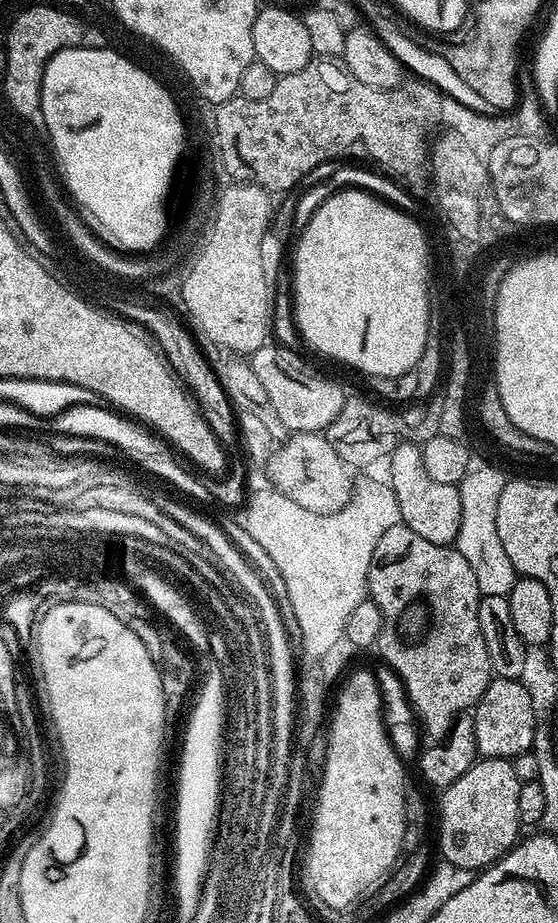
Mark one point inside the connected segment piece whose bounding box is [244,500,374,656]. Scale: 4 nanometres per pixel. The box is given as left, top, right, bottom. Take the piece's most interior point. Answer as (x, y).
(326, 583)

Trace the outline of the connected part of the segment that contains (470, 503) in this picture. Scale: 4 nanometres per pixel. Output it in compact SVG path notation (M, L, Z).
M481 464L478 470L468 471L458 485L459 497L462 498L462 522L454 546L470 563L483 596L507 596L518 579L517 570L502 547L497 528L498 501L507 481L507 475L504 476L500 469Z

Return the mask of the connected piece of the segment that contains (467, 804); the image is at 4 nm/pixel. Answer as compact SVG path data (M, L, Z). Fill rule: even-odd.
M497 756L477 759L476 763L458 778L449 788L443 789L440 796L440 852L443 863L459 868L483 870L501 860L514 847L522 836L522 825L518 818L518 790L522 776L516 773L511 759L499 760Z

